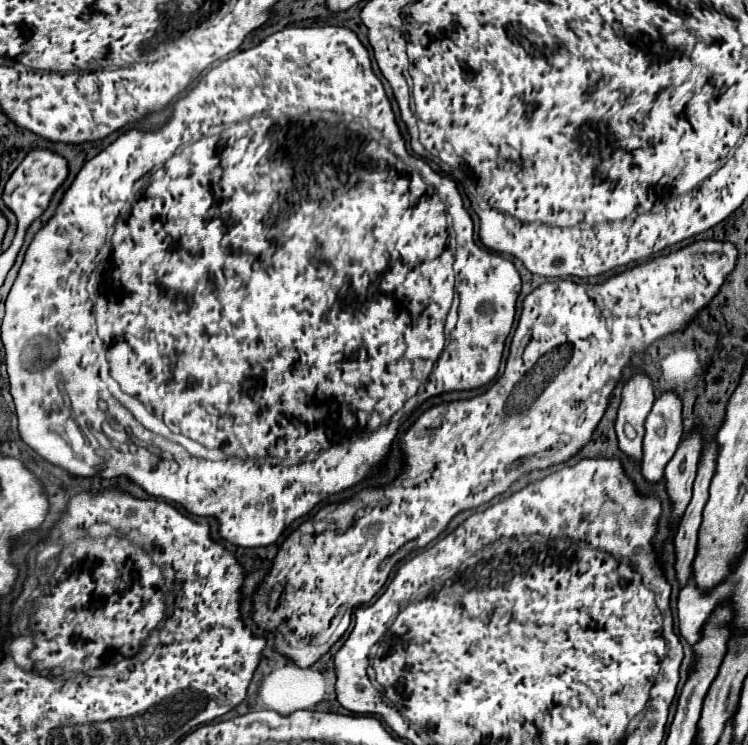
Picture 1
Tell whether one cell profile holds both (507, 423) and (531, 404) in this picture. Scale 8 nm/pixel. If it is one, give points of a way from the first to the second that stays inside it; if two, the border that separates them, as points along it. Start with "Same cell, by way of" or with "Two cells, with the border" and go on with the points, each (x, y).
Same cell, by way of (521, 416)

